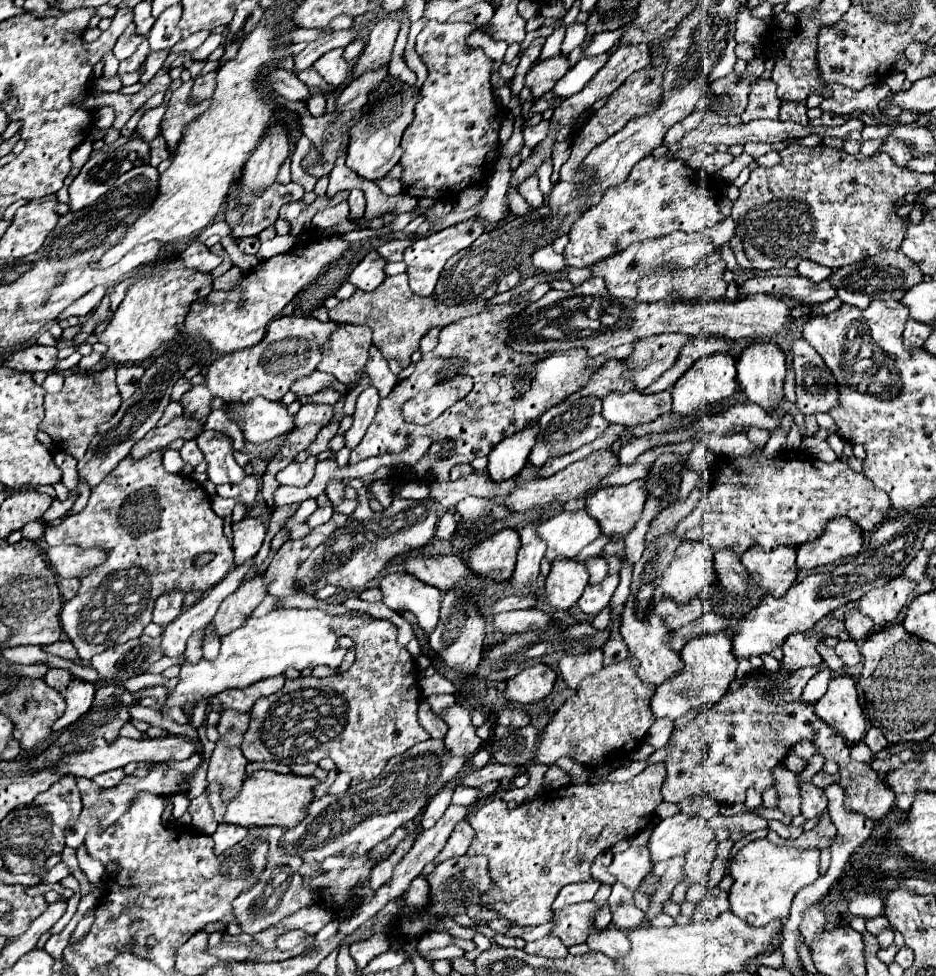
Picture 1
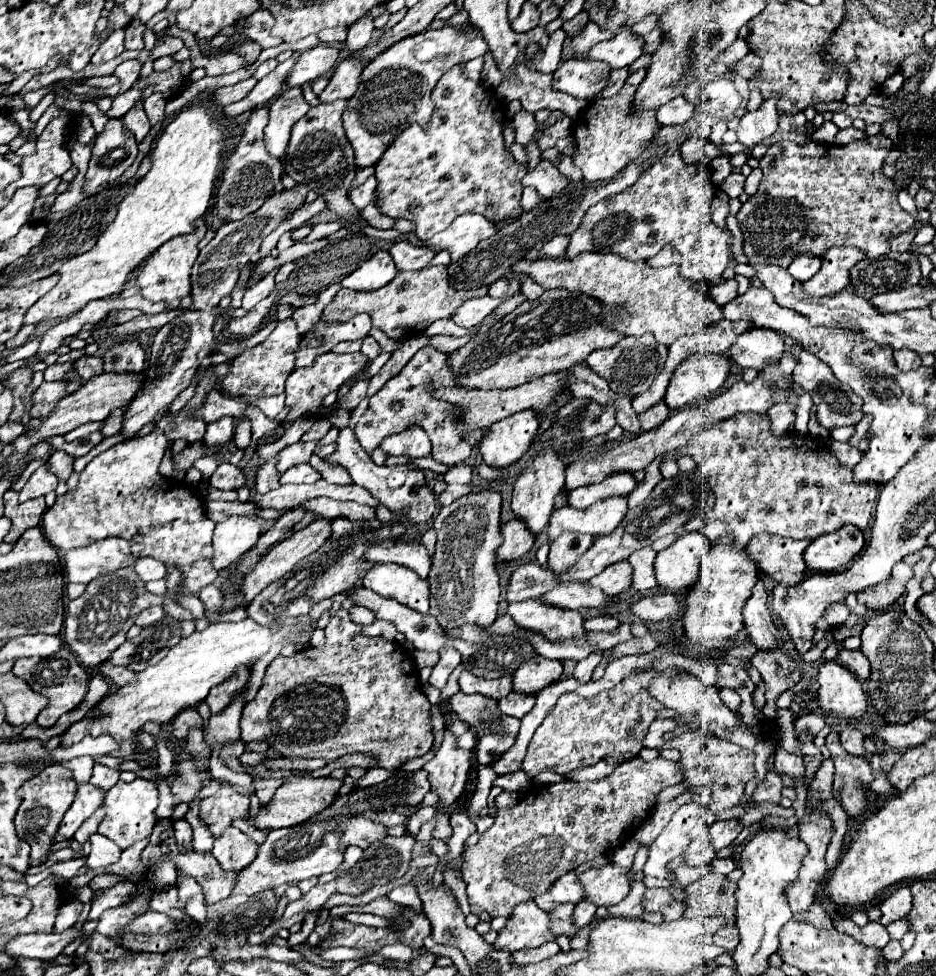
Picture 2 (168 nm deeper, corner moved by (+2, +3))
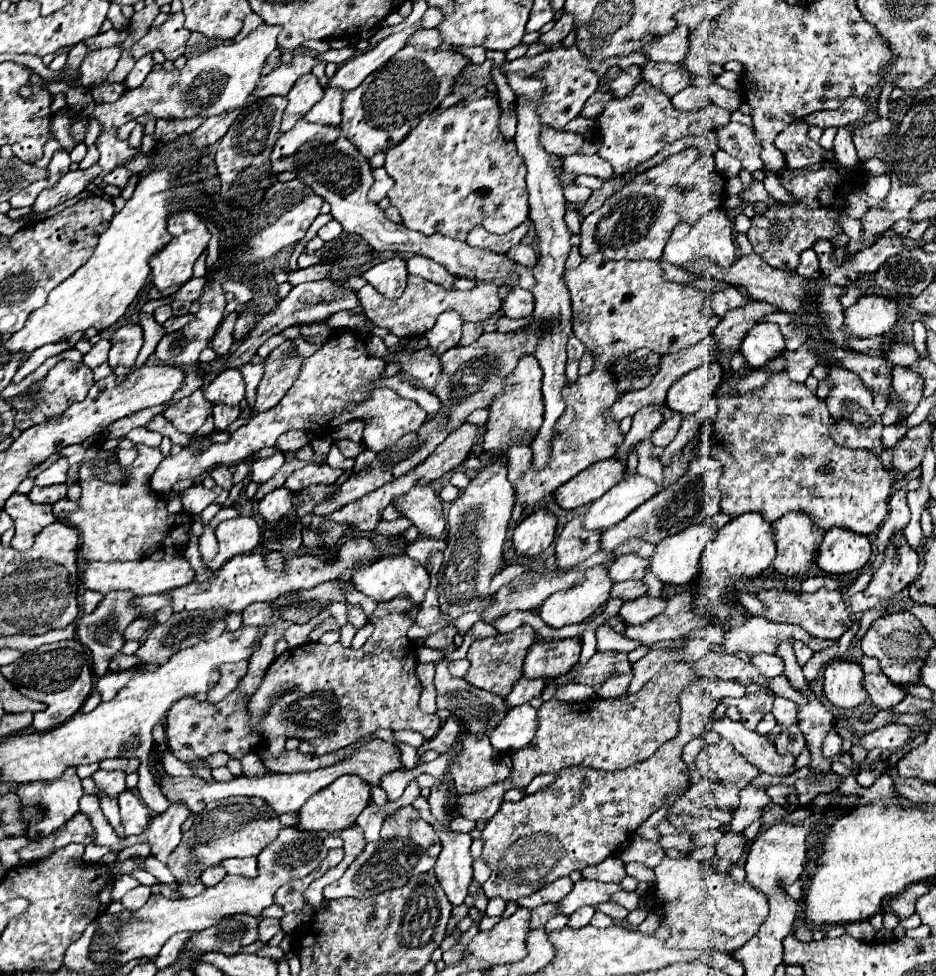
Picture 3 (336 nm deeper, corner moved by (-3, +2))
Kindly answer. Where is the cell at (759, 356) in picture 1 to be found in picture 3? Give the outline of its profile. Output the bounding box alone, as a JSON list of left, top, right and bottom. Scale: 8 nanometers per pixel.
[740,322,786,368]

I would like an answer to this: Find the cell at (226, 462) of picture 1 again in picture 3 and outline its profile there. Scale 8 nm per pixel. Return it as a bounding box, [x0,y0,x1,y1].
[212,404,240,432]

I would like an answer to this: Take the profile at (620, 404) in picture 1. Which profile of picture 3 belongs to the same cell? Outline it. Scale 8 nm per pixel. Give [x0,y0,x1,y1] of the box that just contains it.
[650,412,682,446]

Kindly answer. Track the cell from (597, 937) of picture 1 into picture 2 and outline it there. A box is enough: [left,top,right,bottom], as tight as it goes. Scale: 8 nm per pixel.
[549,903,579,937]

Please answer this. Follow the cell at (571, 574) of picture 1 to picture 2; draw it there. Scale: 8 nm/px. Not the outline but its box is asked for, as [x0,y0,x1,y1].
[549,533,593,575]

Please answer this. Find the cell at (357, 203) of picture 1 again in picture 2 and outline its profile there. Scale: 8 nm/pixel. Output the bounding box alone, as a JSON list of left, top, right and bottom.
[351,175,377,211]

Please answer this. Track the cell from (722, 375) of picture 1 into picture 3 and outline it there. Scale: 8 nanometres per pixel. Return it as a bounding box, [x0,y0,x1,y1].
[666,360,722,414]

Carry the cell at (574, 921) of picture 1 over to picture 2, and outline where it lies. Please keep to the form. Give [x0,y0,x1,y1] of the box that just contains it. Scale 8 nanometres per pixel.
[495,901,555,951]

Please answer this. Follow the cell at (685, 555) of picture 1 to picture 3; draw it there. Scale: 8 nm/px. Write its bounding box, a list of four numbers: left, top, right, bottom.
[650,522,714,584]

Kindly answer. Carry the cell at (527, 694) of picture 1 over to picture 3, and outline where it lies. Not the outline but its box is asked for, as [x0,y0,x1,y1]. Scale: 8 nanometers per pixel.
[524,638,580,680]

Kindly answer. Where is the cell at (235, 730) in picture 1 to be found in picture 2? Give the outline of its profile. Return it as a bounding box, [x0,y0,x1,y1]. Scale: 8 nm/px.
[199,783,249,839]

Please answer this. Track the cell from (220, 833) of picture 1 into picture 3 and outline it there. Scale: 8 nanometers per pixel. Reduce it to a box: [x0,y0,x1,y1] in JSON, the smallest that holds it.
[222,856,258,878]

